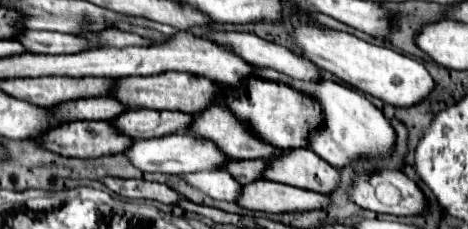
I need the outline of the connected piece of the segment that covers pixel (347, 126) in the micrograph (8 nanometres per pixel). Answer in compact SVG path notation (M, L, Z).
M254 67L256 75L266 81L286 83L288 87L296 89L298 93L314 99L322 107L322 125L308 133L308 147L326 159L334 167L344 167L350 159L364 157L364 155L388 155L394 149L394 129L390 121L382 115L380 109L376 109L360 91L356 91L350 85L340 85L332 79L294 79L286 73L280 73L270 67Z

